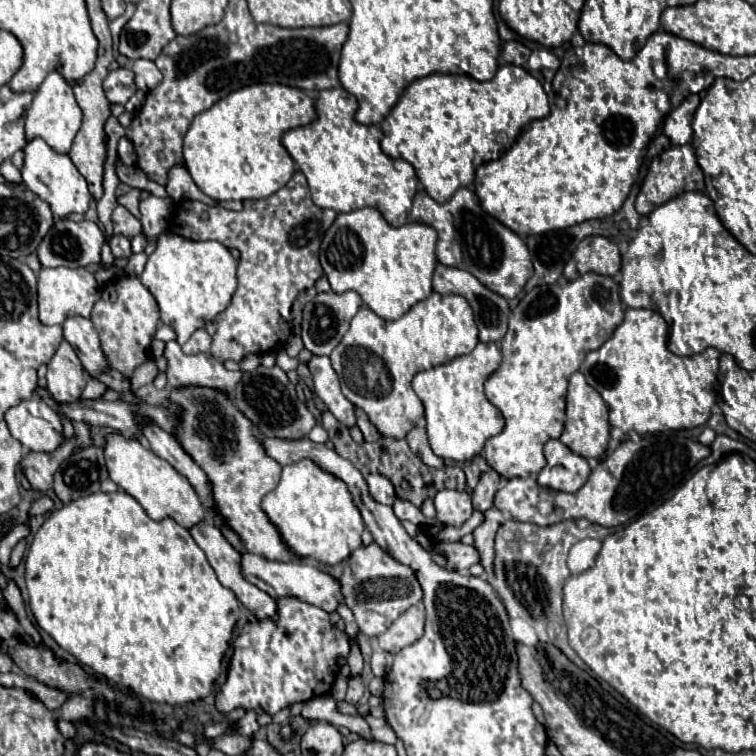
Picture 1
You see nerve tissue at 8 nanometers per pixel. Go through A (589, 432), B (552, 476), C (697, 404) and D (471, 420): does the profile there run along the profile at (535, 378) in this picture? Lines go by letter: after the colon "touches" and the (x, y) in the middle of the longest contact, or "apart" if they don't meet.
A: touches (565, 403)
B: touches (544, 454)
C: touches (603, 343)
D: touches (492, 403)

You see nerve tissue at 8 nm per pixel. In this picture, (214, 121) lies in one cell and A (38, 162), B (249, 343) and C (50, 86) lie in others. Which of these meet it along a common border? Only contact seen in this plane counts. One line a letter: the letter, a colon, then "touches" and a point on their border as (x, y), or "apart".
A: apart
B: touches (272, 193)
C: apart

